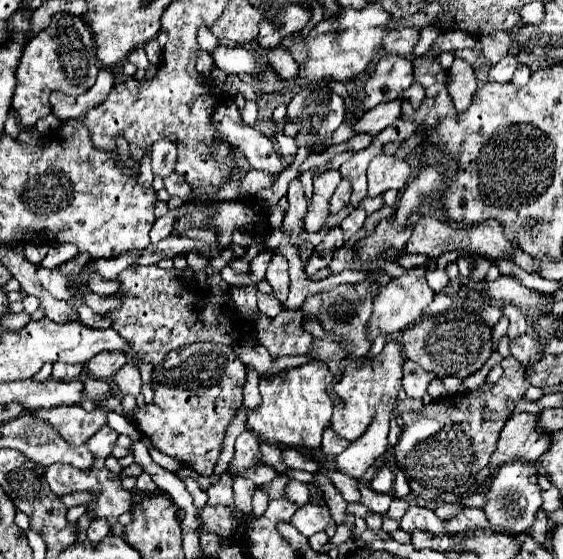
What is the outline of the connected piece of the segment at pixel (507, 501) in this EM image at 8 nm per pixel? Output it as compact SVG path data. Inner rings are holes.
M522 461L506 463L506 467L500 467L500 471L496 473L496 479L492 481L490 489L486 491L488 503L484 507L484 513L490 523L510 527L516 535L532 527L534 515L542 505L540 489L536 485L536 473L538 471L532 463L522 463Z

